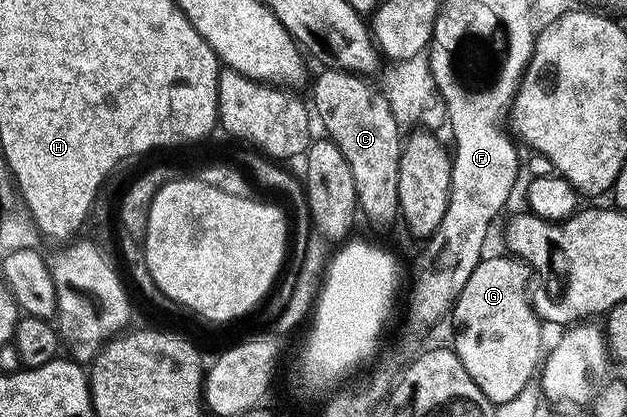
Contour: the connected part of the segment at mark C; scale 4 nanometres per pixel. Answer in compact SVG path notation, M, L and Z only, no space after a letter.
M325 69L313 85L313 111L321 116L326 136L334 142L345 157L355 180L358 210L377 229L391 226L399 217L398 173L403 146L403 137L387 99L378 86L371 86L366 78L341 70Z

